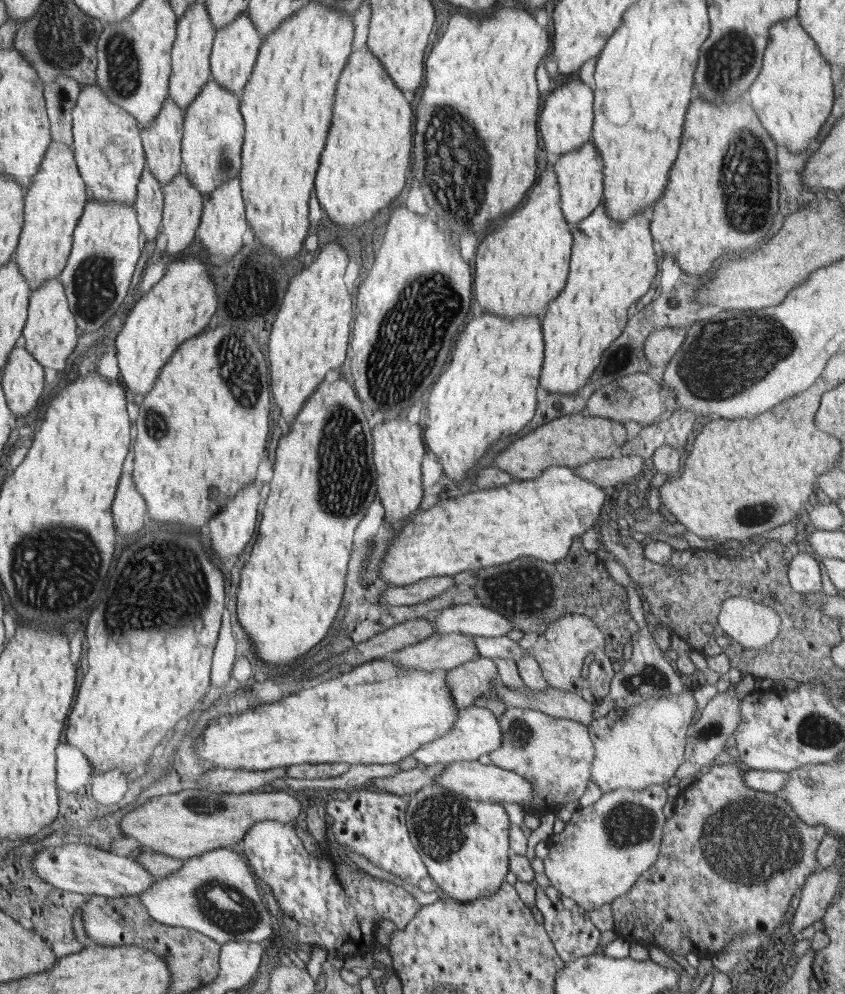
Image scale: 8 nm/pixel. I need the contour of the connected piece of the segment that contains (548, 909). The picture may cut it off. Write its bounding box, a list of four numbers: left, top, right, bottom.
[535,887,600,962]

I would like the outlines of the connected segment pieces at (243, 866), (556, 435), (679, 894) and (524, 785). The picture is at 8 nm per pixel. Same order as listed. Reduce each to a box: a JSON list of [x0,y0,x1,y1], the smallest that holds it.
[[138,848,274,944],[494,413,626,480],[613,764,826,959],[434,760,535,806]]

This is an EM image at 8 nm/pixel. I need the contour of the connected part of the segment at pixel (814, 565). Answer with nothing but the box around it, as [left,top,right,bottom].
[788,550,823,594]

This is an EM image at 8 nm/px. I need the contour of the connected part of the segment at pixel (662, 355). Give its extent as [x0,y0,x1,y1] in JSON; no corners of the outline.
[645,327,687,366]

